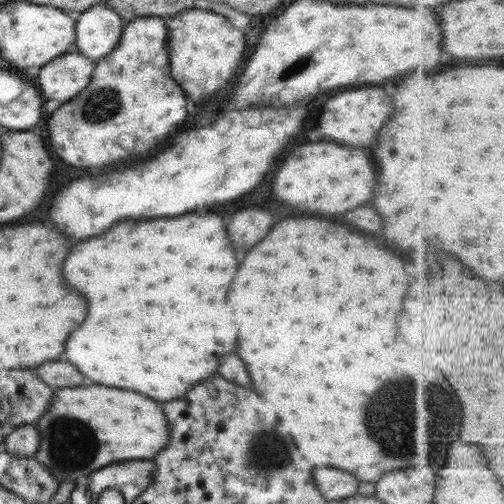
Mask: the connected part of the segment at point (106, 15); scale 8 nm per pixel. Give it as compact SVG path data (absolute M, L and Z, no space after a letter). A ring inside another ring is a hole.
M95 4L75 20L73 49L89 60L99 60L115 48L121 28L123 22L111 8Z

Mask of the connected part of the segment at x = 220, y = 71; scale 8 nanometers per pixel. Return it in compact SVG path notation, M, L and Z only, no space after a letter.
M185 10L171 20L165 20L167 50L171 78L181 86L193 102L207 102L219 88L229 84L229 78L243 60L243 32L235 30L223 16L205 10Z

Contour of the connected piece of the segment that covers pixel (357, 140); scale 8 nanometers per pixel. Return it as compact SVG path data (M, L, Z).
M379 88L341 92L323 104L321 114L317 118L317 132L331 142L363 148L373 142L375 132L383 126L383 122L387 120L387 114L391 114L391 98Z

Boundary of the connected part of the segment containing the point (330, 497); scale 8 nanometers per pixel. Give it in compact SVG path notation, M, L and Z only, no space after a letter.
M315 468L315 470L311 470L311 476L313 476L313 482L315 482L319 494L326 501L335 501L351 496L357 490L357 480L341 470Z

